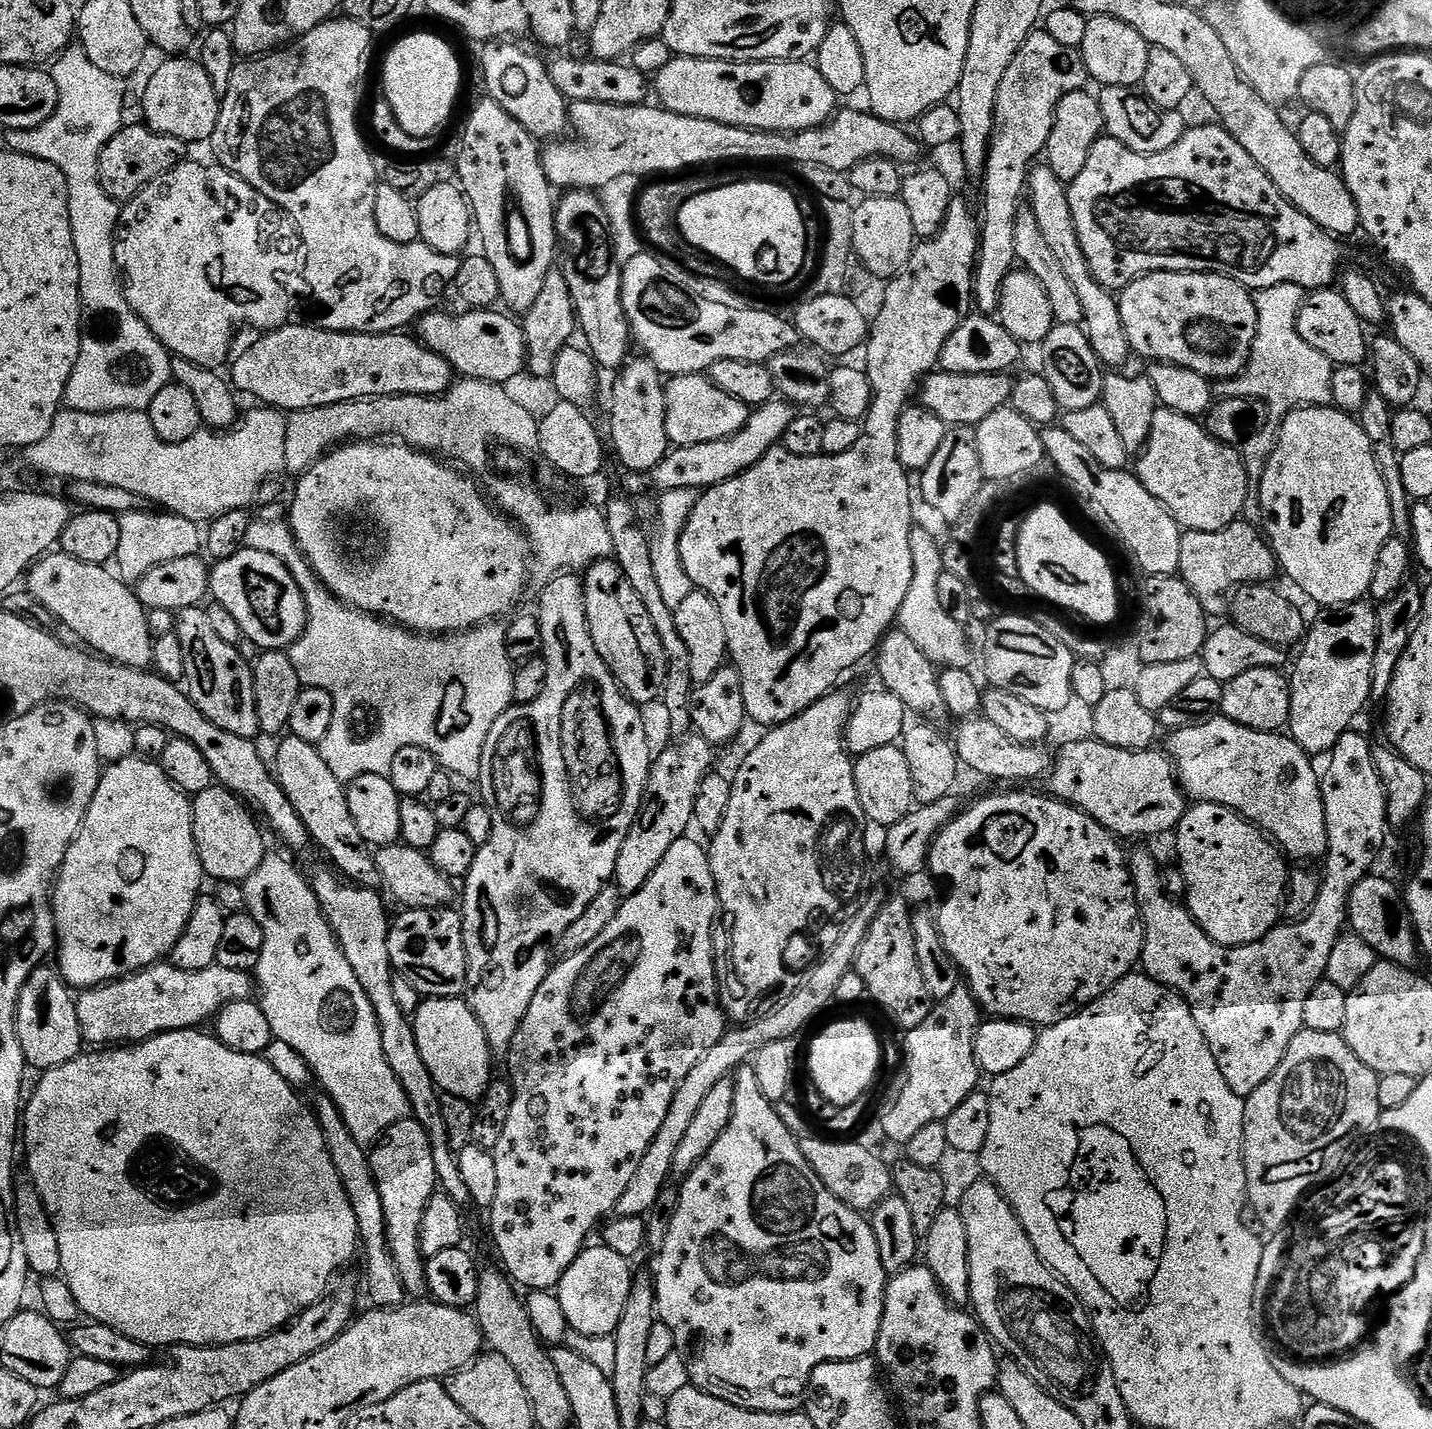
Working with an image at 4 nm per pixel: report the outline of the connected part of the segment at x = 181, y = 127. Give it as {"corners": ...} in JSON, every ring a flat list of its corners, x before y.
{"corners":[[168,58,160,69,153,71,150,84,143,88,144,116,147,124,158,134,174,134,185,142,192,140,211,141,220,117,221,97,210,86,210,77,200,64,199,59]]}

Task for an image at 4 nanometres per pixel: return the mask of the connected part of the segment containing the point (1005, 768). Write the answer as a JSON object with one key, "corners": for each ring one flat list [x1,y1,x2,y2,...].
{"corners":[[983,718,961,719,956,736,954,735,954,747,956,755,965,769,977,772,980,776,989,776,992,780,1036,780,1045,775,1051,769,1053,757,1048,756,1044,746,1031,744,1019,744,1014,742,994,722]]}

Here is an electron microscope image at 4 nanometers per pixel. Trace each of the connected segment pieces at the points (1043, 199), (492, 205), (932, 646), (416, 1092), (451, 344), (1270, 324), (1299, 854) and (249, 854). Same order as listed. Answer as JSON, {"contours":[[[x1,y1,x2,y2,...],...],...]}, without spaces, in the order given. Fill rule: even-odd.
{"contours":[[[1037,163,1028,173,1026,204,1037,219,1038,227,1043,238,1046,238,1055,261,1062,266,1067,281,1077,290,1079,305,1082,306,1082,327,1094,354,1105,369,1123,369,1123,364,1127,362,1128,356,1133,355,1133,350,1122,326,1120,301,1096,281,1094,274,1090,274,1090,266,1086,262,1086,256,1082,254,1082,242,1078,242,1078,230,1074,226,1074,214,1070,210,1065,181,1060,180,1058,174,1048,168,1047,163]],[[484,98,481,99,482,102,473,110,468,116,468,121,464,124,464,133,461,134,460,140,460,153,454,156,454,163,456,165,456,175,455,179,458,181,459,187,464,189,464,196,468,199,468,203,472,205,472,210,474,213,474,228,478,233,478,240,480,236,480,244,482,247,482,254,490,262,490,266,494,266,494,274,498,277,498,286,500,287,500,298,501,301,506,305,509,304,513,308,511,311,516,314,523,314,530,310,530,306,534,306,534,302,538,298,538,294,542,291,542,286,546,282,549,272,553,271,554,261,558,256,558,237,556,235,556,204,554,203,554,196,552,200,552,195,554,195,554,189,552,183,546,178,546,170,544,169,544,162,542,159,542,148,537,140,532,137,527,130,521,126,518,121,514,118,510,118,510,114,506,114,506,110,502,110,502,106,498,106,498,102],[507,192,513,192,516,196,516,200,520,203,520,212,524,215,524,220,528,223,528,236,532,239,532,257,529,258,525,264,519,264,516,261,516,256,512,253,512,248,508,245,508,236,506,234,506,222,508,220,508,194]],[[914,526,910,536,910,552,913,555,914,577,912,582,910,582,910,591,906,594,906,599,902,602,902,606,899,607,897,616,899,629,908,638,913,639,914,646,927,656,936,667,971,669,973,667,974,652,968,642,968,636,965,632,967,629,965,625,956,622,954,618,950,617,950,614,947,614,938,597,938,578,944,572,942,549,939,540,937,542,935,536,928,529]],[[327,867,320,868,310,876,312,893,318,898,320,908,328,919,332,932,340,944,347,961,354,969,355,977,370,998,375,1016,382,1034,383,1054,398,1078,404,1093,407,1095,409,1111,413,1119,426,1130,431,1140,431,1152,434,1154,436,1179,439,1187,456,1204,464,1206,469,1203,466,1182,462,1182,462,1170,458,1170,457,1153,450,1146,450,1130,446,1122,441,1095,432,1075,418,1051,416,1031,411,1019,399,1009,394,993,393,978,395,971,390,962,388,946,388,929,390,915,384,909,385,897,375,888,361,888,351,882,345,882,335,871]],[[433,310,420,317,418,336,426,347,450,362,453,373,469,380,508,386,520,371,525,371,528,359,524,329,508,316,503,316,500,310,464,310,461,316,447,316,444,310]],[[1293,284,1261,288,1255,293,1258,330,1254,334,1254,346,1250,350,1248,364,1239,376,1223,381,1218,388,1221,397,1260,400,1268,407,1268,423,1242,448,1244,465,1248,471,1243,519,1249,522,1259,521,1260,518,1260,483,1266,463,1266,449,1273,443,1280,423,1296,408,1326,408,1332,404,1333,362,1326,358,1326,354,1318,354,1318,350,1314,350,1314,346,1310,346,1306,338,1298,334,1298,314,1304,305,1305,295,1305,289]],[[1217,714,1205,724,1177,728,1171,733,1166,755,1176,769,1180,790,1189,801,1198,804,1226,806,1231,812,1251,820,1261,832,1278,845,1285,857,1296,860,1316,860,1328,854,1328,831,1324,799,1320,793,1322,783,1318,772,1312,769,1313,757,1303,752,1292,741,1291,735,1280,732,1259,732,1235,724,1223,714]],[[213,786,202,790,192,800,192,825,194,842,204,867,205,877,213,881,234,880,243,882,262,866,266,855,264,836,260,833,261,825,256,825,257,817,250,811,240,797,226,788],[252,816,253,817,252,817],[260,827,260,828,259,828]]]}

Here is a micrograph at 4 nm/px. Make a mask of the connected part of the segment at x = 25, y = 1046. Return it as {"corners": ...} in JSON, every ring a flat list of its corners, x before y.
{"corners":[[41,966,33,970,28,981,20,991,20,1001,16,1004,16,1033,18,1042,22,1046,22,1054,29,1065,32,1064,39,1070,57,1068,66,1062,70,1062,75,1056,81,1055,85,1047,84,1035,78,1022,78,1010,76,1009,76,996,64,983,63,976,55,967]]}

